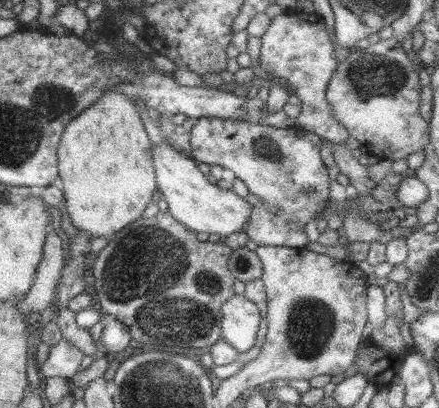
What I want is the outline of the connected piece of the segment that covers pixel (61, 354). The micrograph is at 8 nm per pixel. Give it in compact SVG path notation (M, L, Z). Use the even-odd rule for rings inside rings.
M62 339L50 346L48 358L39 366L39 369L46 377L70 378L76 375L84 356L84 352L78 347Z

